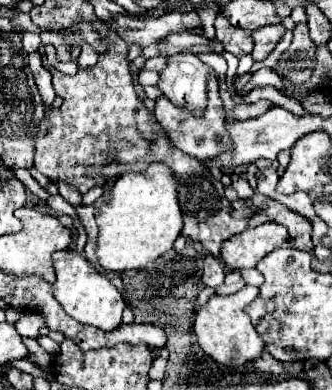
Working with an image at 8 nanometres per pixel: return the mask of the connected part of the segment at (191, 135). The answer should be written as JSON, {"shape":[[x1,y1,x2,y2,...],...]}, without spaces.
{"shape":[[215,73,209,79,209,105,205,109,205,113,201,117,189,115,187,111,175,107,169,99,159,97,157,105,155,105,155,117,157,123,165,129,167,137,173,141,173,145,177,149,181,149,183,153,197,157,199,161,207,161,217,157,219,153,223,153,229,147,229,139,227,139,227,131,225,131,225,111,221,107,221,99,219,99,219,87,217,87,217,77]]}

